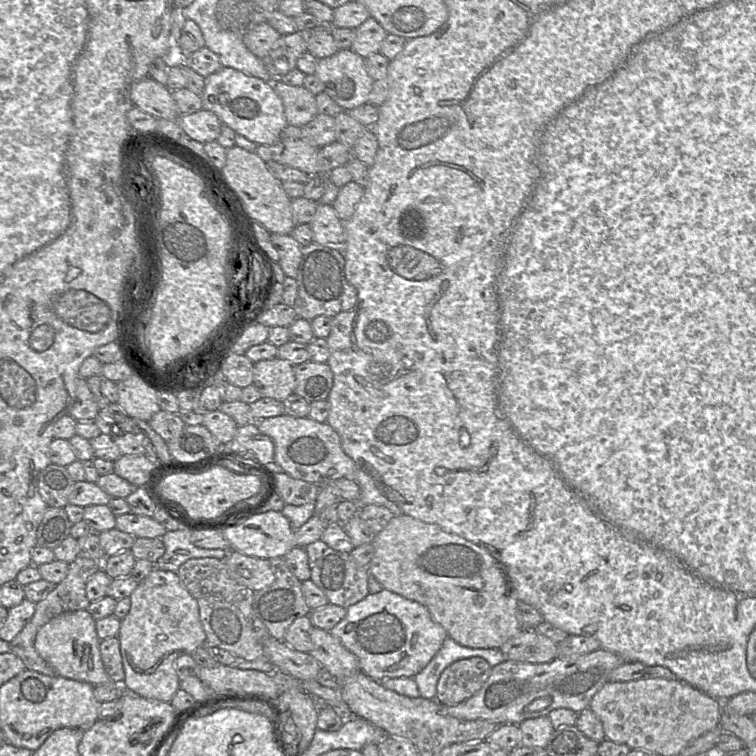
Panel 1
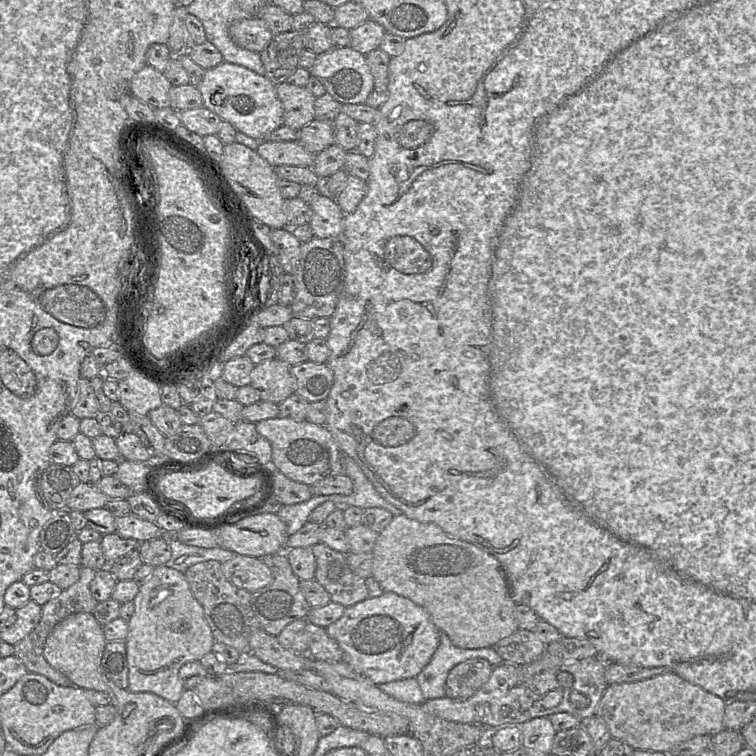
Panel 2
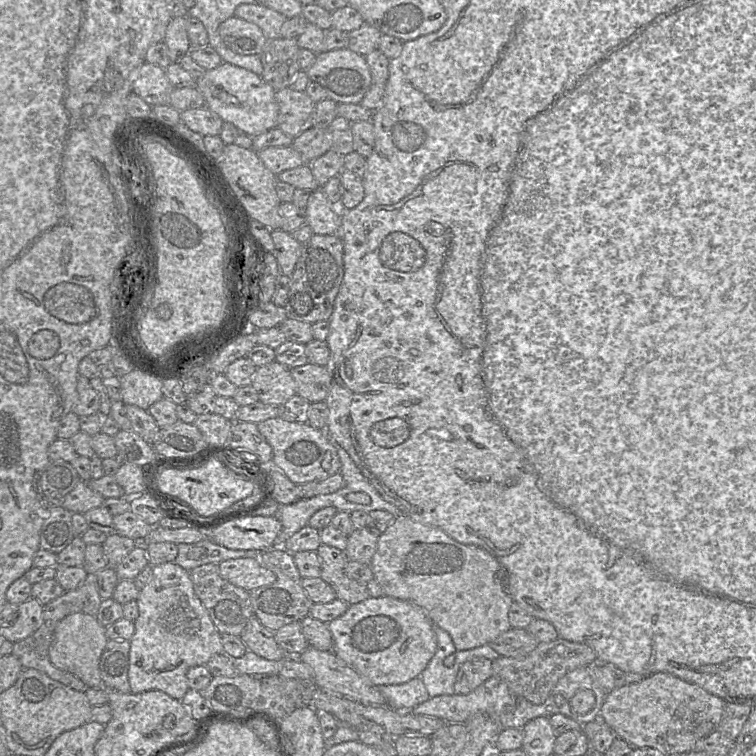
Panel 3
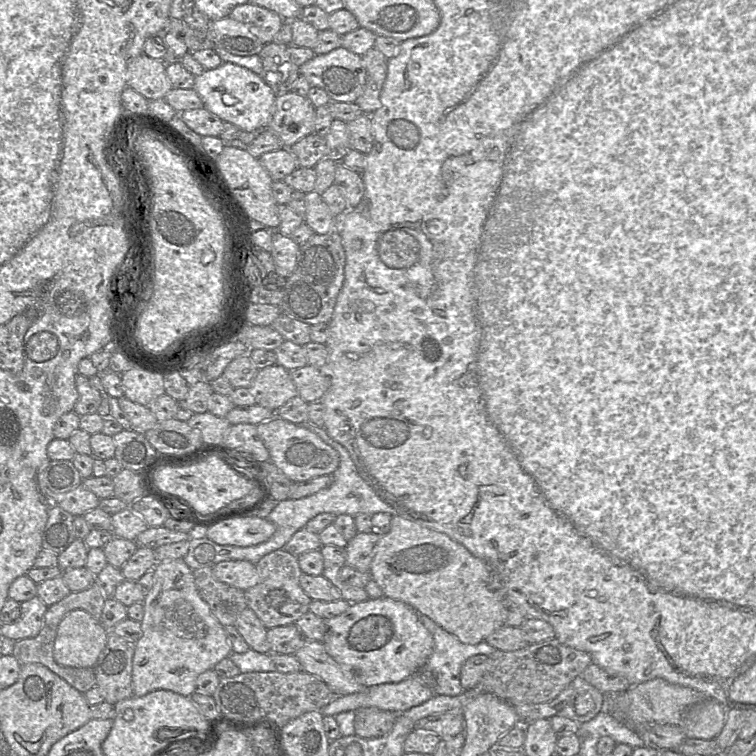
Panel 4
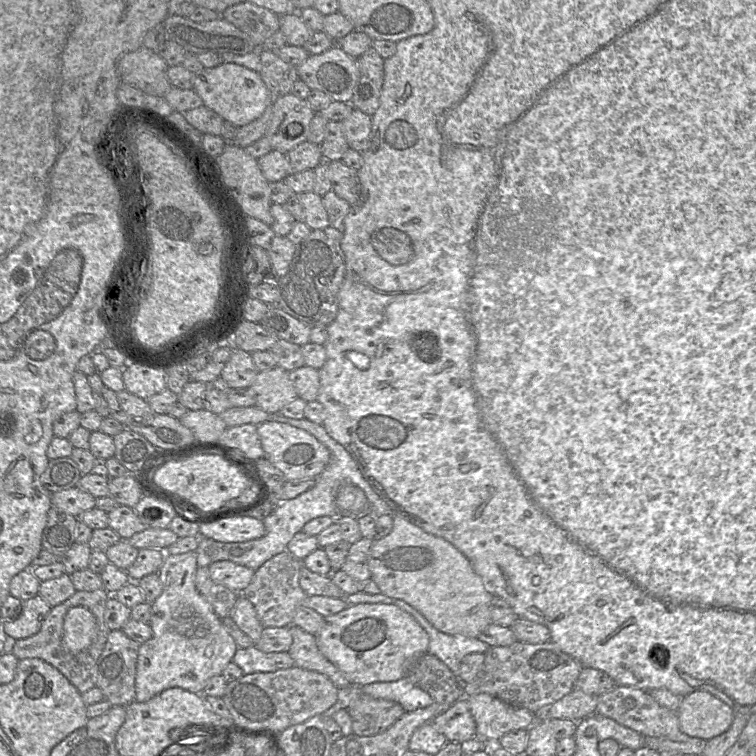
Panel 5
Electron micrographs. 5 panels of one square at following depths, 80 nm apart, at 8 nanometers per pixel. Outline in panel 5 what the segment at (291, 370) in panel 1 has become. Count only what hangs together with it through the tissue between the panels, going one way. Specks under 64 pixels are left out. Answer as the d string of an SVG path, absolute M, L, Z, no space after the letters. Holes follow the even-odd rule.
M280 366L259 371L250 385L255 406L271 415L279 415L280 410L298 397L289 372Z

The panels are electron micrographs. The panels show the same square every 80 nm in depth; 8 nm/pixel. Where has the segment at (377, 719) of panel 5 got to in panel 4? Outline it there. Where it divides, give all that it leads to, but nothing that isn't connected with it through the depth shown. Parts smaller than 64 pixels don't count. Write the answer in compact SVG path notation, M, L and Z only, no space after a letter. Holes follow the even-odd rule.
M376 707L359 708L355 710L355 734L366 739L382 737L393 728L396 715Z

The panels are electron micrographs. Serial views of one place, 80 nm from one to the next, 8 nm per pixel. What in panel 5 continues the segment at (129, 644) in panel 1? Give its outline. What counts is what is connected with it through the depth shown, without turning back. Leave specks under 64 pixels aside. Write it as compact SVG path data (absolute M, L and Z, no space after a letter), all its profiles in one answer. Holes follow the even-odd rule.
M189 551L182 554L166 554L165 560L158 571L162 584L162 592L158 598L151 604L151 618L149 625L153 631L152 637L146 642L140 644L136 663L135 676L135 701L146 702L162 692L163 690L179 687L192 693L202 694L207 681L215 675L221 675L226 665L232 661L232 658L238 648L232 636L227 632L222 624L221 618L214 612L212 606L202 597L195 586L195 573L198 568L196 551Z

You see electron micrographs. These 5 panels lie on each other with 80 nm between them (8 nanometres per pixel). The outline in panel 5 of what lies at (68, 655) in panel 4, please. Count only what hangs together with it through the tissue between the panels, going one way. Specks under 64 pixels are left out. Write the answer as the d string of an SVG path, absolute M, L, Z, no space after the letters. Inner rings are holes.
M71 607L64 618L63 647L71 654L88 649L97 636L97 623L93 613L86 607Z

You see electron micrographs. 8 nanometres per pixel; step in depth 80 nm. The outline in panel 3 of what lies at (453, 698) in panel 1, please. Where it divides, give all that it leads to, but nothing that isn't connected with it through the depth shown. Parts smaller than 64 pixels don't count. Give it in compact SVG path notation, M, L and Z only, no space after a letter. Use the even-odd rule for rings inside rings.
M474 657L461 665L455 685L454 693L466 695L475 690L492 676L492 661L485 657Z

